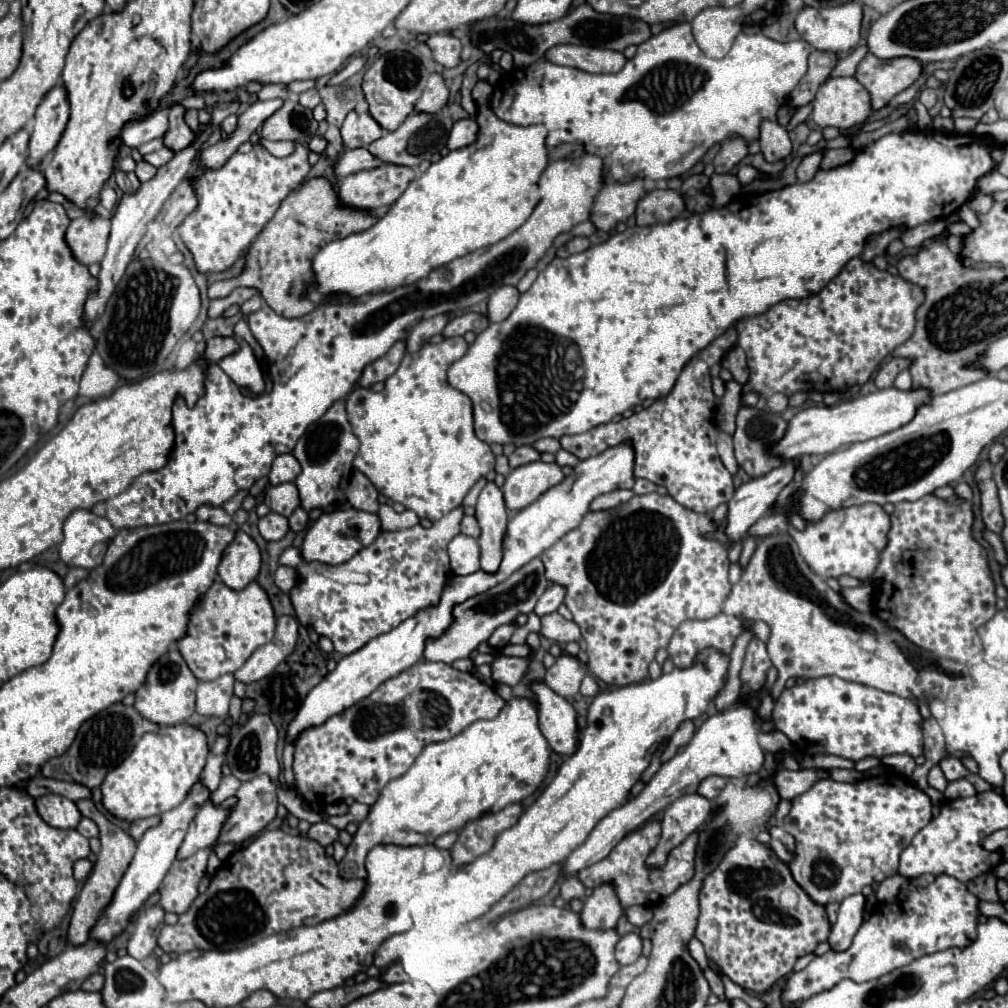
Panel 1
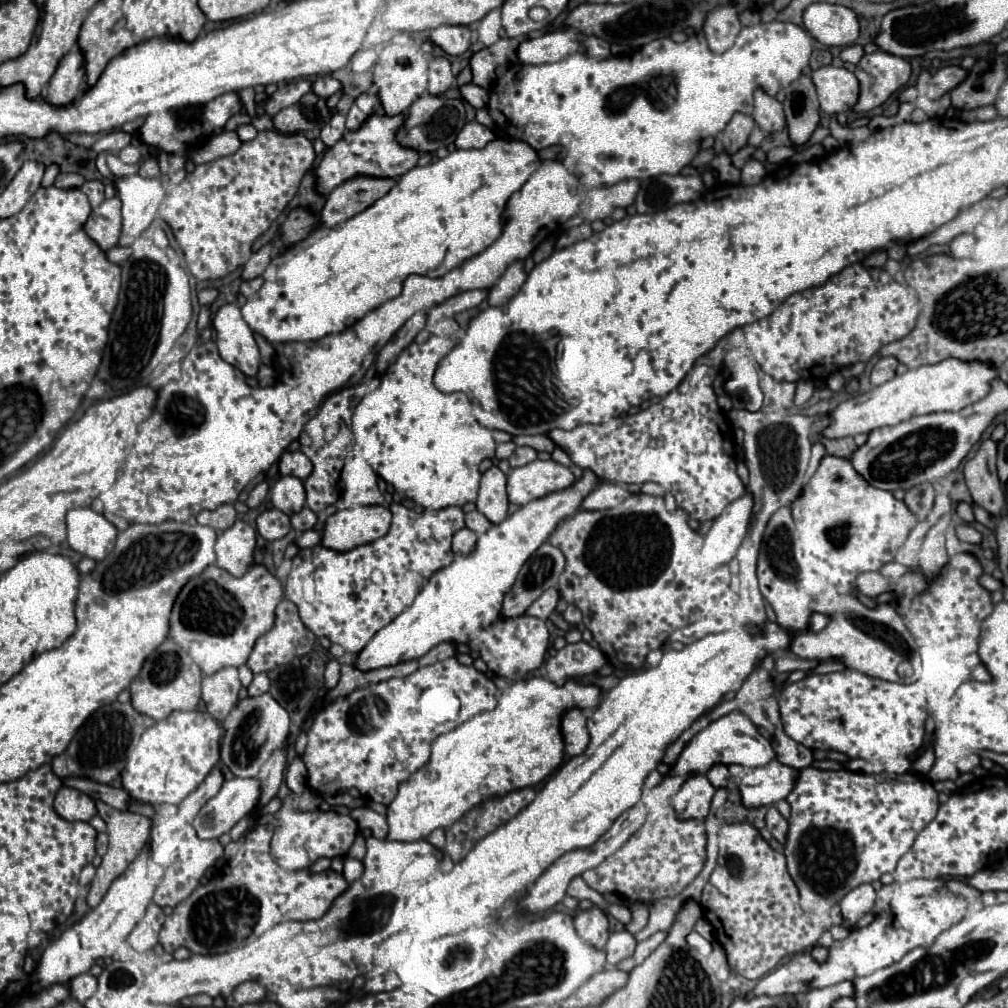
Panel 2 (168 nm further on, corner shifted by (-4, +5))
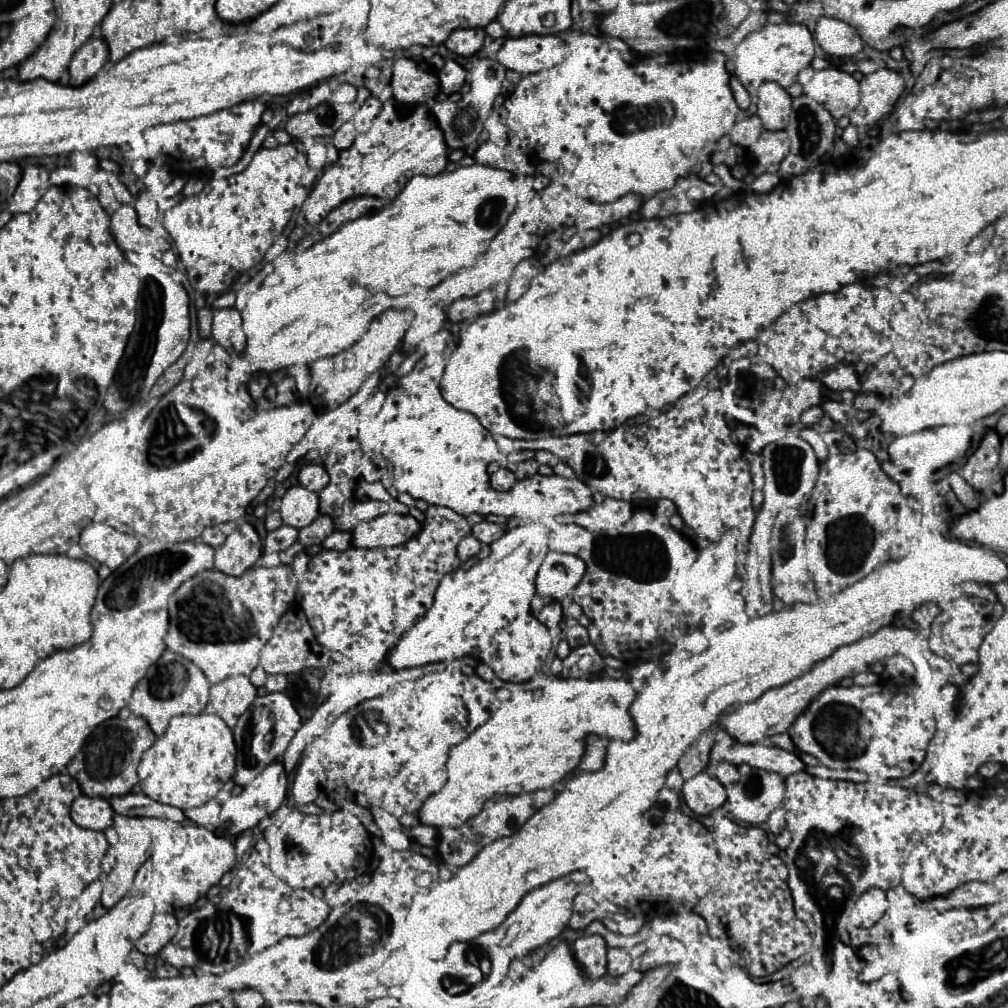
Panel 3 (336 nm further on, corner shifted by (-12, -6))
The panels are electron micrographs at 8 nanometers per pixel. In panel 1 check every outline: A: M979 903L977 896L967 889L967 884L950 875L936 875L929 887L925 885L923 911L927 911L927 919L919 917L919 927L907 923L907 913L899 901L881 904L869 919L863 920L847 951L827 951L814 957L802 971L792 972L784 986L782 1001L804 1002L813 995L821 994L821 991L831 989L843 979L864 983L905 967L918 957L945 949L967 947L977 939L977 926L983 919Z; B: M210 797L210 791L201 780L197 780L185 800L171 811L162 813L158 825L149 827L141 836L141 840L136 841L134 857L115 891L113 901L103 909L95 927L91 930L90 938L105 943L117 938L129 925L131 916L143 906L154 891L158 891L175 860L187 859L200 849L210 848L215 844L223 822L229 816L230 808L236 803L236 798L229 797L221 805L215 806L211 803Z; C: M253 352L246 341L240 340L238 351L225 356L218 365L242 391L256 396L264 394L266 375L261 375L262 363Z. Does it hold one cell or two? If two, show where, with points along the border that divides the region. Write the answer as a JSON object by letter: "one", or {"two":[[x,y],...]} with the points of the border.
{"A":"one","B":{"two":[[209,800],[196,812],[185,829],[185,834],[175,853],[176,859]]},"C":"one"}

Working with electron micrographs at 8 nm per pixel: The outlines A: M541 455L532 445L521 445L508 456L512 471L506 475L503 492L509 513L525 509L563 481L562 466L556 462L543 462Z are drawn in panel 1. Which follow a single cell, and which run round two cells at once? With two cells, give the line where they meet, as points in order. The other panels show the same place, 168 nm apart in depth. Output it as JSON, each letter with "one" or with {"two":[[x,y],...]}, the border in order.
{"A":{"two":[[540,460],[532,460],[515,466],[512,469]]}}

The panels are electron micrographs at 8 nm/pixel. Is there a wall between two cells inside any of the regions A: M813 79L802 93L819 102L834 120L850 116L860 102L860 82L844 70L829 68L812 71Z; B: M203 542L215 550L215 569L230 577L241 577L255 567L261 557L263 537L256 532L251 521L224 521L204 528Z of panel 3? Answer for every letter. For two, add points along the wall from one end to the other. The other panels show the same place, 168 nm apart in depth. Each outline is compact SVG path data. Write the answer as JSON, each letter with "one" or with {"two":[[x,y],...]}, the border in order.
{"A":"one","B":{"two":[[238,522],[224,542],[216,548]]}}

